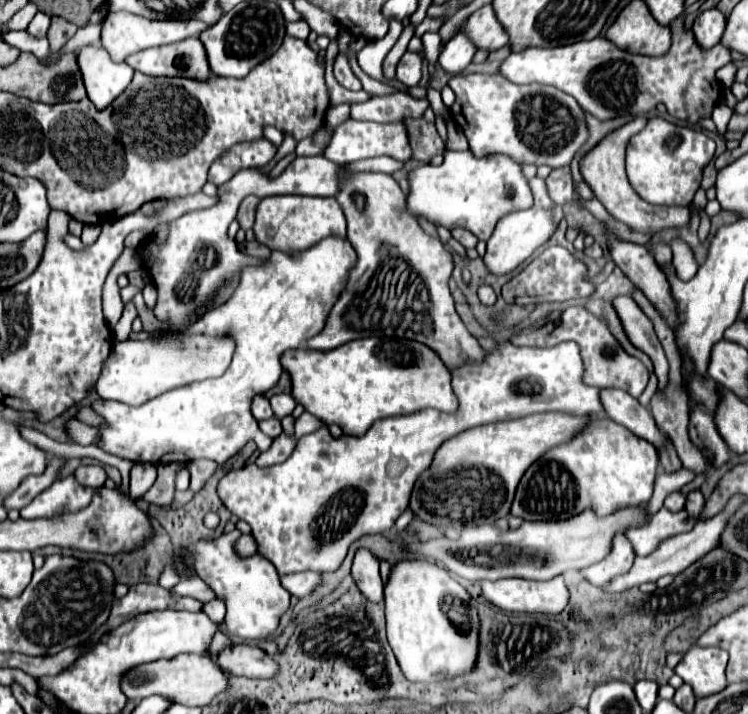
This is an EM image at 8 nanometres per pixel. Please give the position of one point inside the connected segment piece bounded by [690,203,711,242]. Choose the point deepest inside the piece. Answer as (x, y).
(704, 228)

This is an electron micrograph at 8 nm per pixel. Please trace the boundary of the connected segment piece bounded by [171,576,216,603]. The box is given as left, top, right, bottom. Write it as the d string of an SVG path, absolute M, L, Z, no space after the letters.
M198 576L189 578L189 580L181 580L177 586L171 588L171 592L179 596L195 598L203 603L216 597L215 593Z

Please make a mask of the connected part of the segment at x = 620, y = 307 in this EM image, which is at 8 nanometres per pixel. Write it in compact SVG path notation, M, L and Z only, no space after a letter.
M617 296L613 300L615 310L625 326L625 332L629 336L629 340L641 348L655 366L655 374L659 378L659 390L663 392L665 386L669 384L669 362L665 356L665 350L655 334L655 326L651 326L651 320L643 314L643 310L639 306L635 306L635 300L629 296Z

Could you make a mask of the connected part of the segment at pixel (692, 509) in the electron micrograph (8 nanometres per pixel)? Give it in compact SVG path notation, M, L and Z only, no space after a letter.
M695 490L695 492L689 492L689 494L687 494L685 510L687 510L689 518L699 520L699 518L701 518L701 512L703 512L703 506L705 506L705 498L701 496L701 492L699 492L699 490Z

